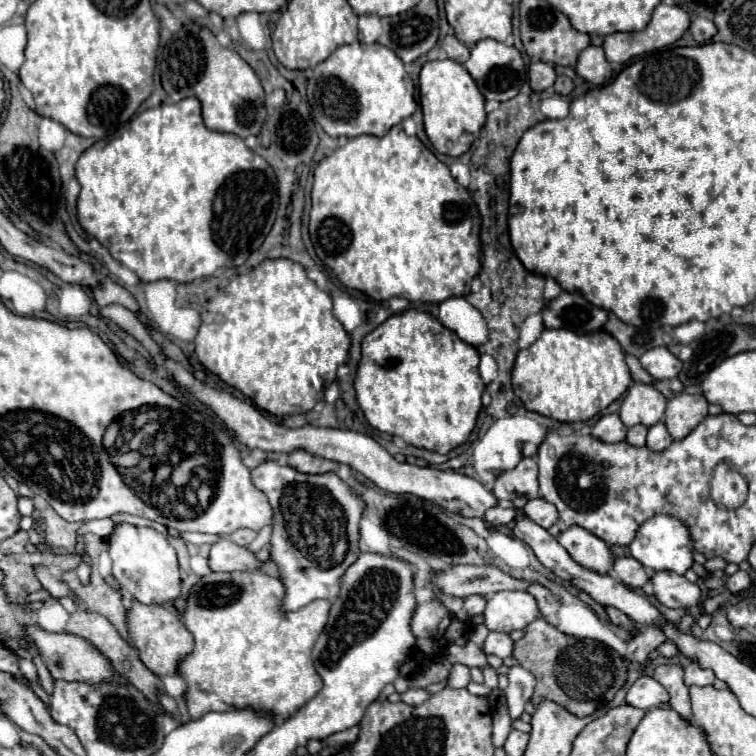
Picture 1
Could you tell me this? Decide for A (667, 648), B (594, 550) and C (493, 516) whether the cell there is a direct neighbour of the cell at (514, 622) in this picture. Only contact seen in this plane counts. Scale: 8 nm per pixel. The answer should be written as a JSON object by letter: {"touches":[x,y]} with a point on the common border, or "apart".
{"A":"apart","B":"apart","C":"apart"}

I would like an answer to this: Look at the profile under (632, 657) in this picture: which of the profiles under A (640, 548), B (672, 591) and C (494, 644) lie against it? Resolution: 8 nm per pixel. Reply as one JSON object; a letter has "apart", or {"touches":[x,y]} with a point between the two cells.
{"A":"apart","B":"apart","C":"apart"}

